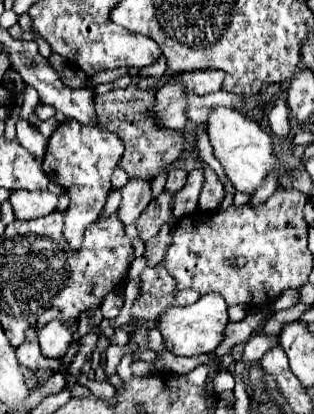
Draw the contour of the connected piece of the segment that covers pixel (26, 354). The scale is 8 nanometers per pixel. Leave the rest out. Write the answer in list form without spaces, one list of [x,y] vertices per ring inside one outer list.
[[[29,327],[25,331],[25,341],[17,347],[17,361],[31,369],[31,371],[37,371],[37,369],[51,369],[53,372],[57,372],[61,365],[60,360],[47,359],[41,355],[41,349],[37,345],[37,333],[35,333],[35,327]]]

